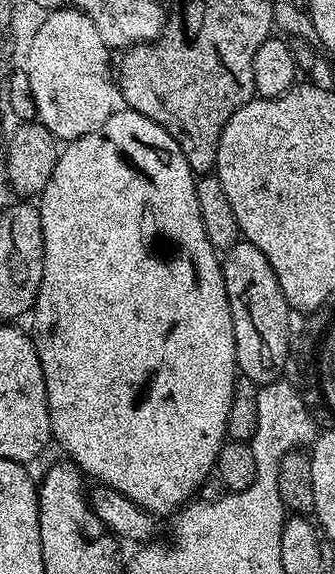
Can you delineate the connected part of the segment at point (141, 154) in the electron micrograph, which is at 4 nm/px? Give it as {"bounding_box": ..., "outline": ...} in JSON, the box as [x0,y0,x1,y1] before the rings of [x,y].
{"bounding_box":[31,109,239,517],"outline":[[[122,109],[107,117],[99,129],[72,140],[66,147],[69,148],[58,154],[51,181],[47,181],[39,196],[43,225],[43,281],[31,312],[31,338],[43,369],[52,438],[90,480],[97,479],[93,481],[100,486],[115,489],[123,493],[123,497],[131,497],[135,505],[154,517],[172,516],[198,494],[201,482],[214,474],[221,447],[227,442],[227,413],[231,409],[233,387],[237,384],[239,372],[233,318],[221,272],[221,259],[211,241],[207,241],[203,217],[199,217],[199,197],[195,197],[197,179],[187,165],[187,157],[183,157],[183,149],[179,149],[175,140],[162,127],[155,125],[155,121]]]}

